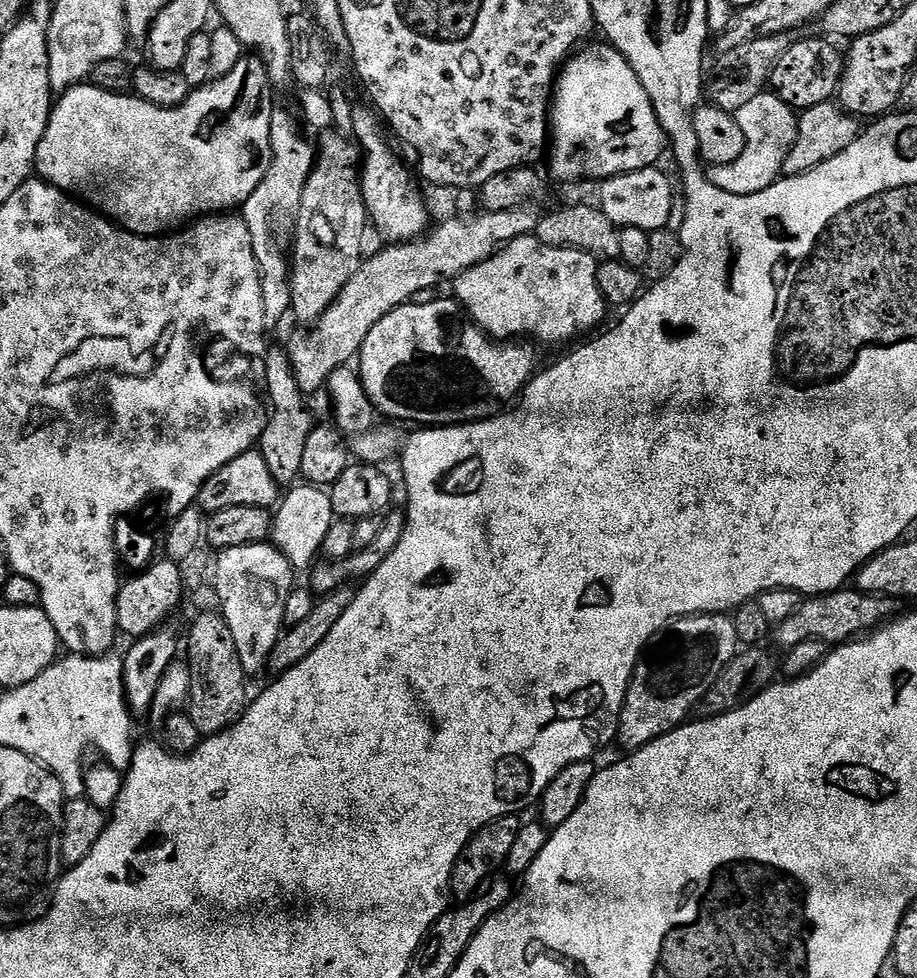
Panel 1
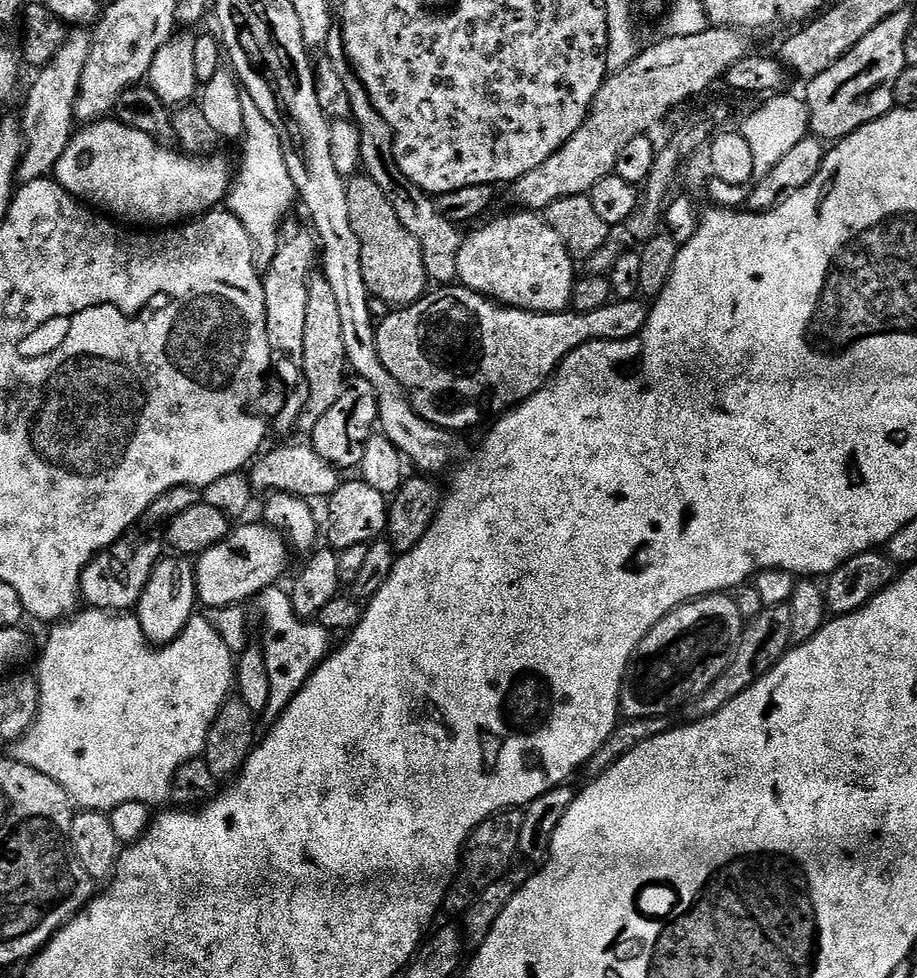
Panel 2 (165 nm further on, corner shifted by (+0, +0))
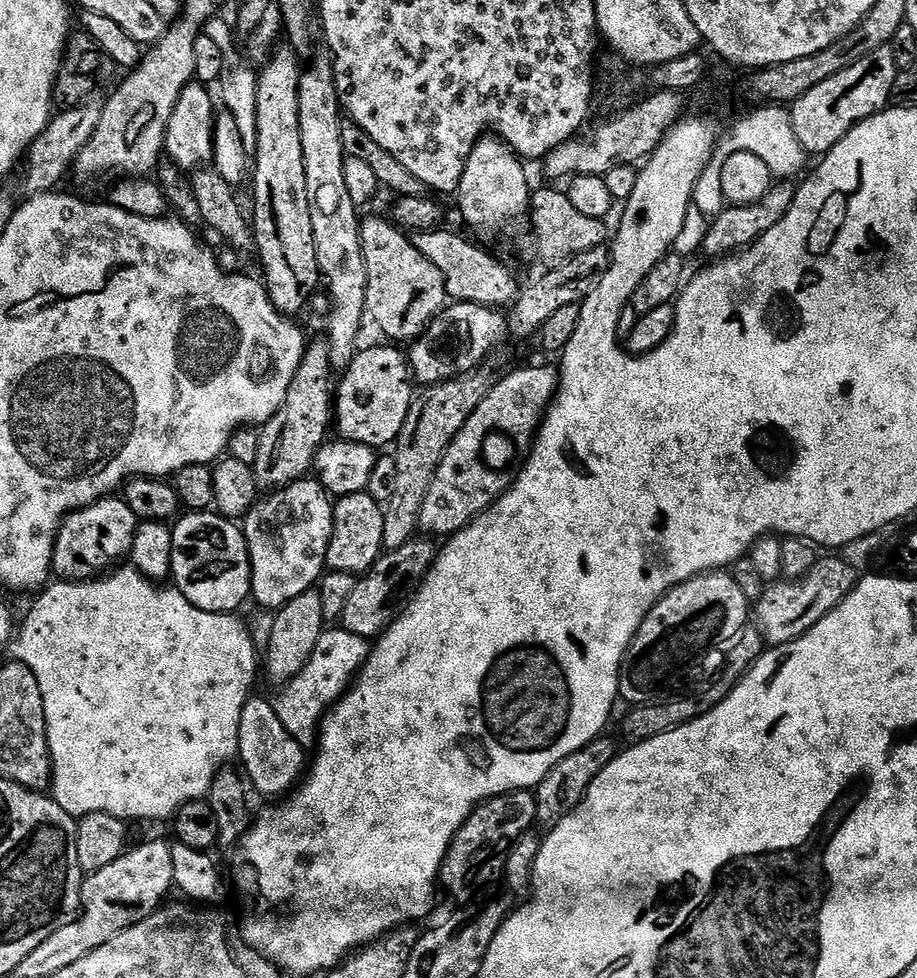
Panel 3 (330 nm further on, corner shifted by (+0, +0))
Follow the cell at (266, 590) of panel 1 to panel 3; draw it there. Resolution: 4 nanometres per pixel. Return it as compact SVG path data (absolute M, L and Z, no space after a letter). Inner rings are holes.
M257 694L251 695L246 706L242 708L239 722L239 750L240 762L243 762L243 771L251 784L264 796L278 798L287 795L305 775L308 766L307 751L300 743L295 742L278 719L275 705Z

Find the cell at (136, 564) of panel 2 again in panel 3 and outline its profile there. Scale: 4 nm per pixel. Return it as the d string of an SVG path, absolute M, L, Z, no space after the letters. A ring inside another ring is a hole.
M119 495L104 496L64 517L56 535L52 571L60 580L90 580L115 569L129 555L138 519Z

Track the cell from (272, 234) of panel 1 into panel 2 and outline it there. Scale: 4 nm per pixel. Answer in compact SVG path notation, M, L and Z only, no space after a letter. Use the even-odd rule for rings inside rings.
M244 94L241 100L245 116L242 137L244 157L240 160L240 168L238 164L232 187L228 189L226 208L240 219L242 226L246 226L246 234L250 234L252 239L256 267L266 270L274 262L274 254L280 245L282 225L298 197L294 178L290 178L290 170L286 167L286 154L278 138L278 130L266 122L262 110L254 106L254 98Z

